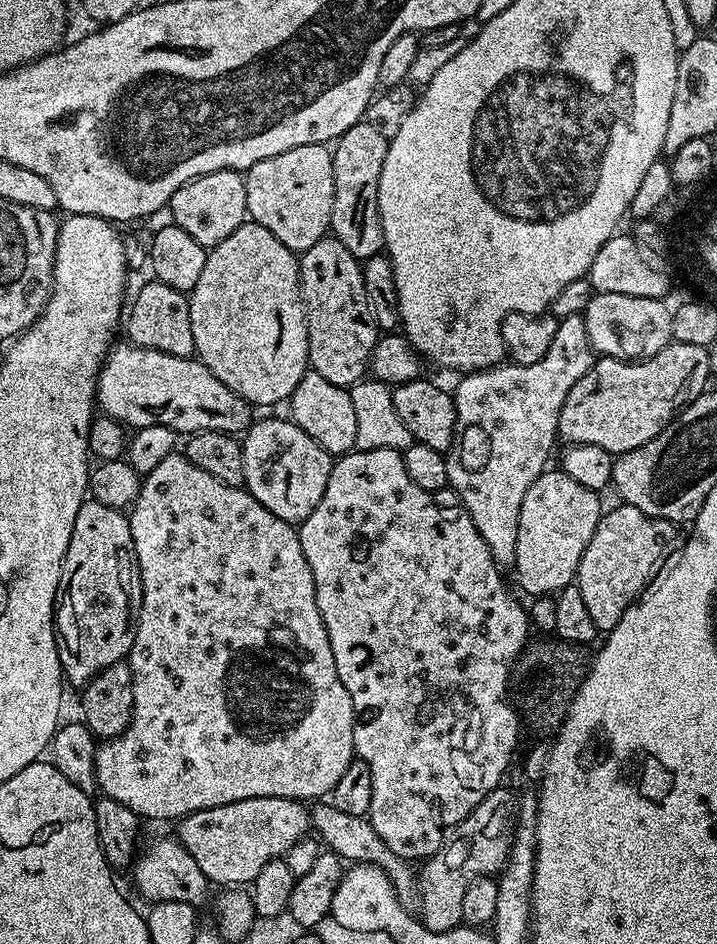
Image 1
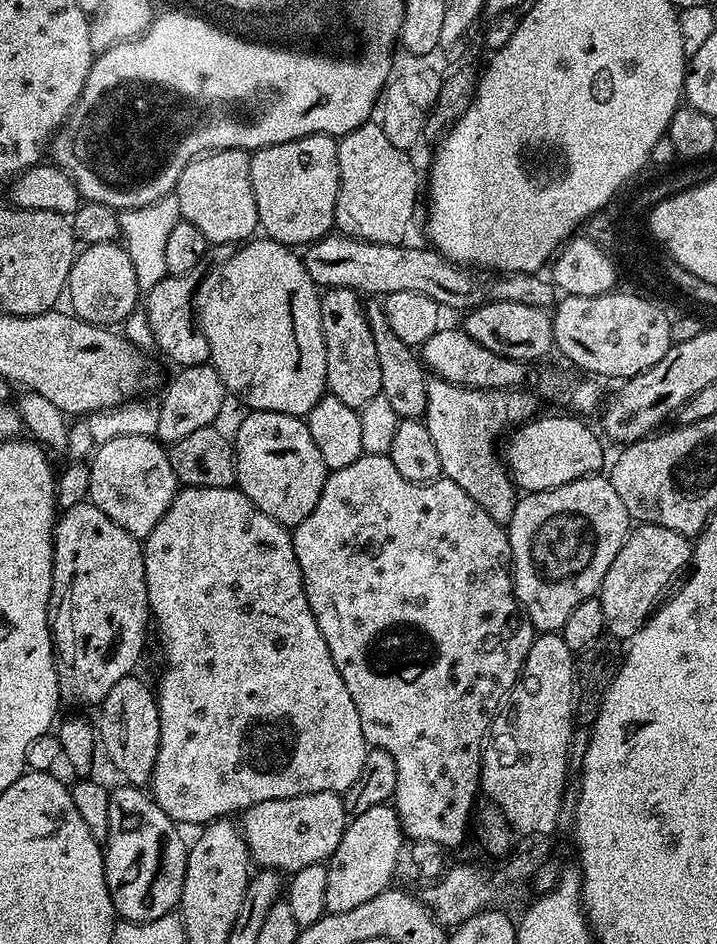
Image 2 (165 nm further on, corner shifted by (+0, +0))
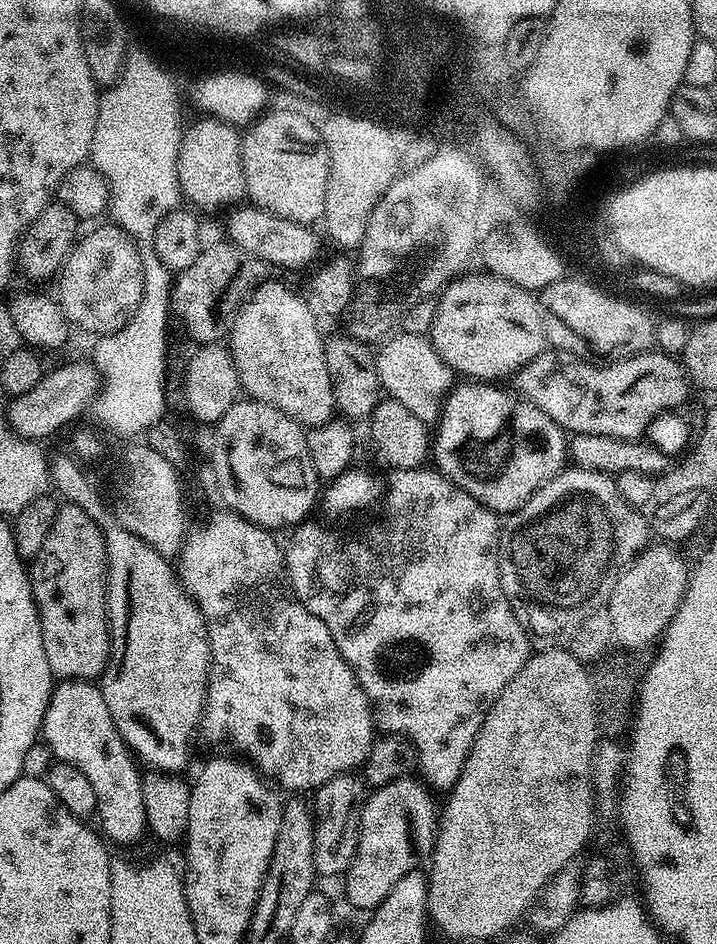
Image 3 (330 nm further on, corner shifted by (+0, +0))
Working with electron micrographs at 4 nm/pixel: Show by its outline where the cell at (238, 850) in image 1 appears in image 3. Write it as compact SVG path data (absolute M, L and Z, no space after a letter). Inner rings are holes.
M345 774L335 776L315 789L314 815L316 833L314 834L314 862L321 877L343 877L356 853L360 841L360 813L364 811L366 784L359 775Z

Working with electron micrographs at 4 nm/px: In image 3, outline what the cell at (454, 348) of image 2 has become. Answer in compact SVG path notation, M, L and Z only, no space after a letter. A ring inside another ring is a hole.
M545 350L536 355L530 363L520 368L514 377L515 391L523 396L542 414L549 416L565 433L598 434L619 440L639 441L645 435L652 420L657 419L673 410L679 410L688 400L690 381L684 370L683 363L677 357L670 356L659 350L639 352L636 356L625 356L599 363L555 350Z

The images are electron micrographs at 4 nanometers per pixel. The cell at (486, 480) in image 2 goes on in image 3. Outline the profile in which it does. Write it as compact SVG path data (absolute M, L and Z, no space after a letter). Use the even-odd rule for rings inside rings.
M400 330L389 335L375 349L375 353L381 389L391 399L402 402L402 406L406 406L406 410L410 410L414 418L426 425L435 425L440 419L444 397L454 387L454 373L450 366L446 366L446 362L442 362L442 358L434 350L431 339L428 336Z

